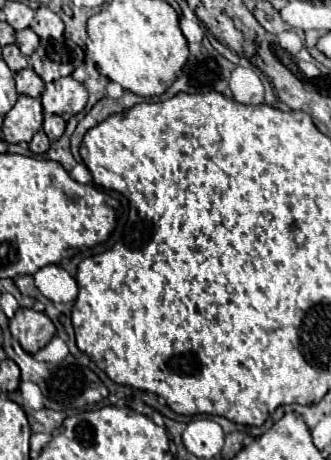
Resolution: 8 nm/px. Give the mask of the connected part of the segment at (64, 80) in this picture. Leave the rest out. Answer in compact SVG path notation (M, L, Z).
M69 75L61 77L59 81L47 83L41 95L41 103L45 113L77 115L87 105L88 97L83 83L79 83L77 79Z

